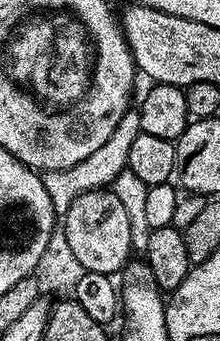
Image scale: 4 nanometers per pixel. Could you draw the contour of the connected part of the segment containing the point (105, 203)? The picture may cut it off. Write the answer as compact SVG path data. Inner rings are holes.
M108 188L87 191L79 195L79 199L75 199L75 203L71 203L63 215L67 244L86 273L117 275L131 260L132 253L129 252L133 249L133 221L120 195L109 192L113 191Z

